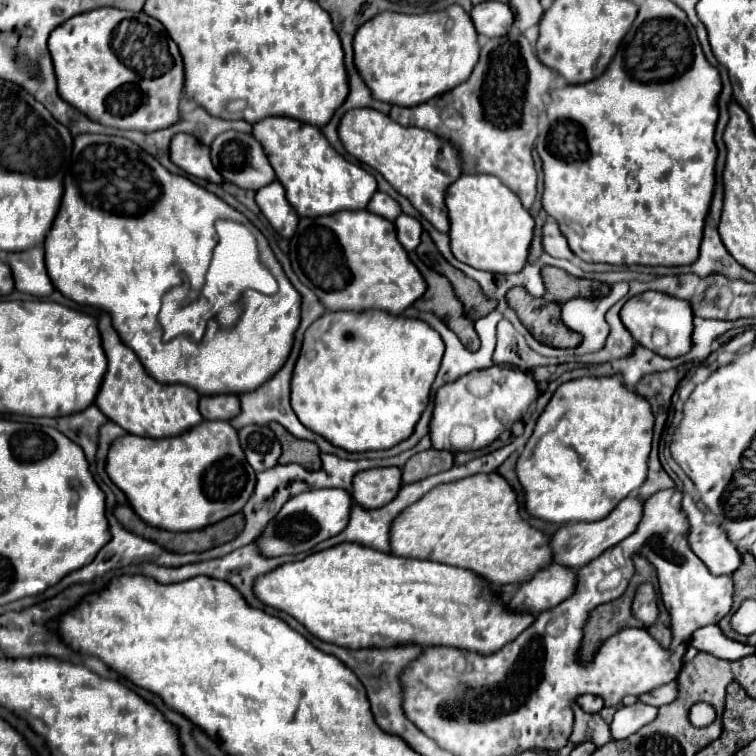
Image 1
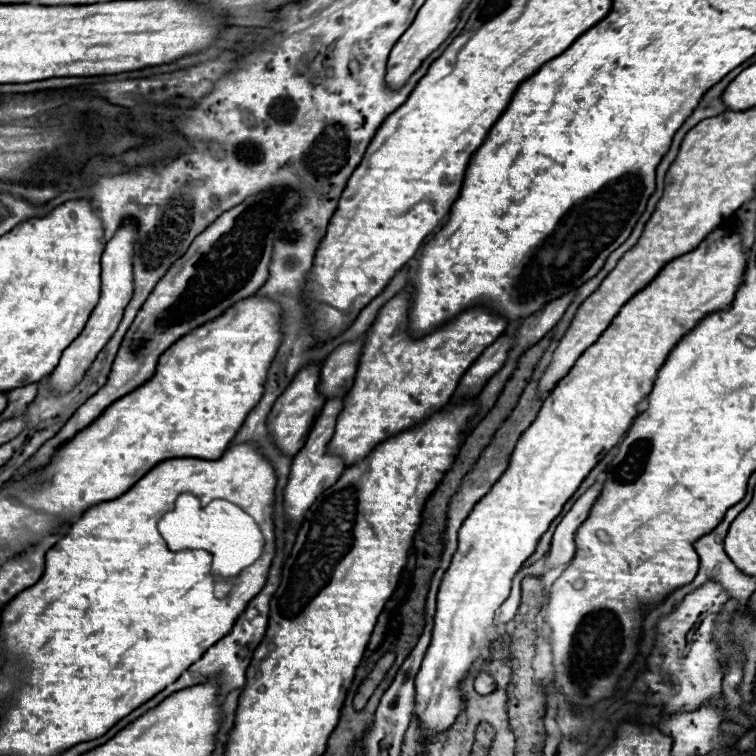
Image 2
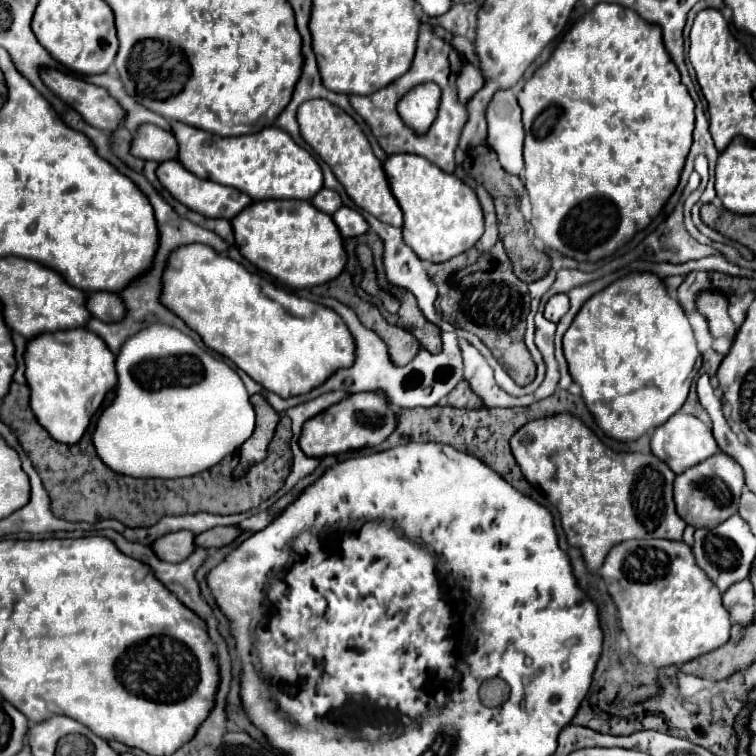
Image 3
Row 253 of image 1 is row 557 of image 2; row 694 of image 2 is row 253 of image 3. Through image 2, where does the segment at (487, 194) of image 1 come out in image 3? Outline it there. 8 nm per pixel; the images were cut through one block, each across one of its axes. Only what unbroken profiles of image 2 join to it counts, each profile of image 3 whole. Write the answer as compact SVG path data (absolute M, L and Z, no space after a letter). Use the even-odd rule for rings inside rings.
M392 154L384 162L384 172L394 198L404 212L404 242L424 262L446 262L470 248L484 232L484 216L478 198L454 174L446 174L426 158L416 154Z

